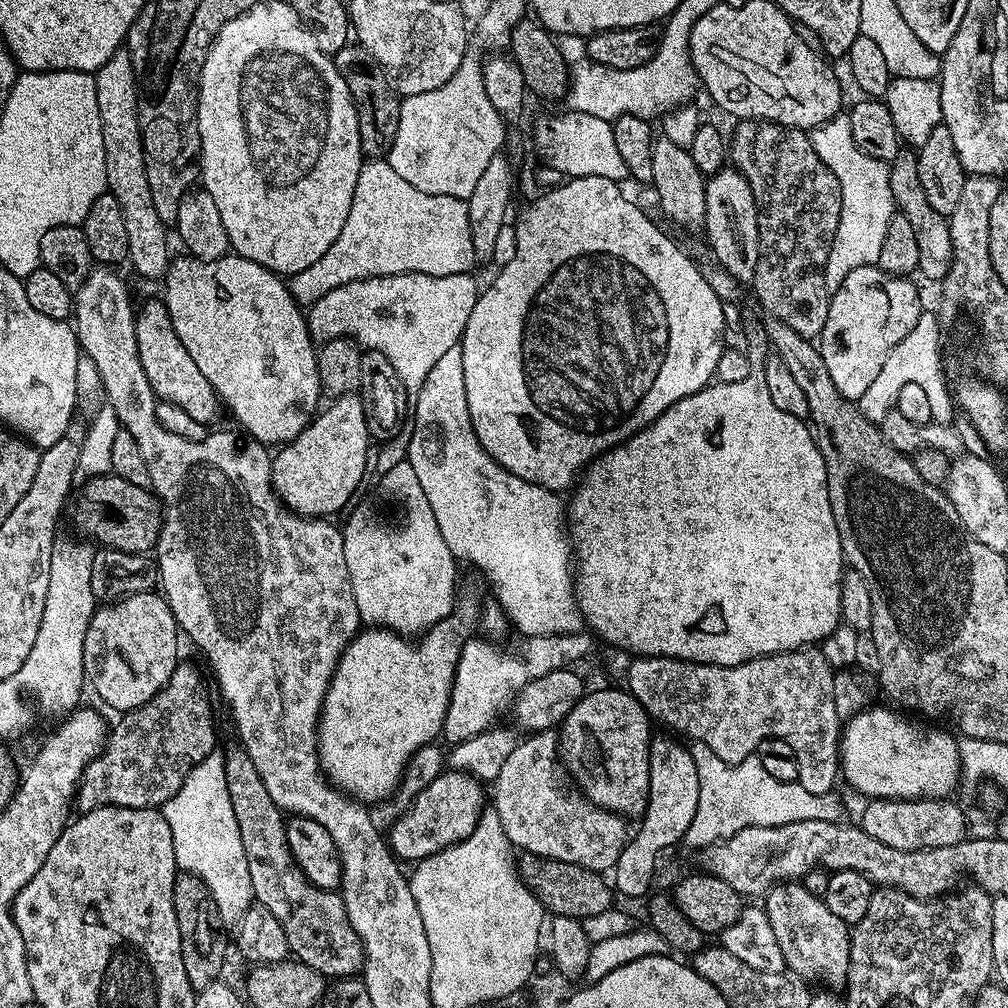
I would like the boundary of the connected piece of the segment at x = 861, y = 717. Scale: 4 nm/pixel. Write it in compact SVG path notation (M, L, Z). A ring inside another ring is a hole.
M865 707L843 725L840 733L840 773L844 780L864 798L874 800L938 800L951 797L956 783L961 783L960 746L957 737L943 732L940 728L931 728L931 723L919 719L907 720L895 707Z

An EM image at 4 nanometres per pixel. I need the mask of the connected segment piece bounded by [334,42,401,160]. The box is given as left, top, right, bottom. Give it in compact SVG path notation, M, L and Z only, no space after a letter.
M360 43L345 44L342 50L334 53L334 59L338 74L342 74L342 82L346 82L352 95L354 110L358 114L358 134L365 157L368 160L385 159L394 142L394 134L398 134L401 97L390 88L378 62Z

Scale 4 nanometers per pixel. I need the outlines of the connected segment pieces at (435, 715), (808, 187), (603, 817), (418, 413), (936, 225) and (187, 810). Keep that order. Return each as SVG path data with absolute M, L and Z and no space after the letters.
M449 618L435 624L433 628L428 629L415 642L399 636L397 632L391 632L389 628L368 626L356 633L354 639L344 647L338 666L334 670L332 681L326 690L324 705L320 711L320 726L316 729L316 745L320 755L320 769L324 771L329 782L335 784L340 791L348 793L353 800L361 801L368 806L375 805L377 802L387 801L393 795L400 783L401 776L404 775L404 767L410 762L411 756L420 747L431 745L436 740L435 736L439 737L443 733L446 710L450 708L450 698L454 694L452 683L456 677L458 658L462 654L466 643L466 635L464 636L463 631L465 632L465 629L457 619Z
M740 120L737 128L730 132L730 160L735 169L744 176L749 183L750 190L753 191L754 202L757 208L758 222L758 262L757 270L751 282L751 291L756 291L756 296L760 299L760 304L765 308L768 316L778 318L778 322L786 322L790 330L809 338L819 337L820 331L826 326L828 317L828 301L830 299L830 289L826 286L824 277L824 267L830 258L830 246L834 242L834 234L838 230L838 218L842 214L842 190L838 178L818 158L818 154L812 145L811 135L802 128L787 128L781 124L775 124L773 120Z
M549 730L547 732L534 732L525 735L523 739L516 743L514 750L510 753L510 758L506 758L506 763L502 765L502 770L498 774L498 778L494 782L496 788L496 804L494 810L498 814L498 822L502 822L502 830L506 834L506 838L512 843L513 849L519 850L521 853L529 852L535 856L541 856L547 860L557 860L558 862L570 862L574 866L586 866L590 870L604 874L615 869L618 862L618 854L622 854L625 844L630 839L630 828L626 825L625 817L617 816L615 812L607 812L605 808L600 808L594 802L590 802L584 797L583 792L572 783L567 772L564 771L563 764L560 763L560 745L558 743L558 736L555 731Z
M459 346L446 350L446 354L434 362L430 374L426 374L426 382L422 382L422 390L418 390L414 398L410 432L411 428L406 458L410 466L414 466L418 486L422 486L430 501L442 539L450 546L457 561L469 560L474 567L484 571L485 578L492 583L495 603L500 605L511 627L515 631L517 628L524 638L581 631L582 617L576 605L574 553L566 527L565 501L557 493L534 482L526 482L518 478L518 474L510 474L482 450L466 406L466 378L462 375Z
M908 148L901 149L896 159L889 165L891 196L899 213L908 220L913 229L918 247L917 273L928 280L943 281L953 262L953 242L950 239L949 224L944 217L927 201L926 192L922 189L921 179L918 177L918 166L915 151Z
M217 750L202 758L202 762L198 762L198 766L186 774L178 794L162 805L162 811L170 826L177 869L181 873L192 873L209 887L225 925L239 925L246 910L252 907L254 897L250 886L250 866L246 866L246 850L238 830L238 818L230 802L224 752Z

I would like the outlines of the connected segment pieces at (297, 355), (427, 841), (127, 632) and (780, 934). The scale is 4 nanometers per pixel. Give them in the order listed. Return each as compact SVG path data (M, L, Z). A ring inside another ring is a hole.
M183 254L169 263L162 277L163 284L162 299L178 338L182 338L182 346L186 346L186 354L194 358L206 382L214 386L223 407L227 411L229 408L233 418L241 424L239 427L265 446L283 446L294 439L317 415L322 389L316 361L318 348L308 333L305 313L287 283L269 268L250 262L250 258L227 254L217 260L200 260Z
M444 770L388 828L386 841L393 856L401 862L419 862L462 842L480 821L481 812L485 811L484 788L475 776Z
M159 591L136 592L125 596L122 600L113 600L97 607L90 618L90 626L86 630L86 646L84 647L84 674L90 688L96 691L96 696L104 704L117 708L117 713L123 714L150 702L176 669L178 657L176 647L181 637L178 635L178 625L170 610L168 601Z
M785 882L775 884L768 891L763 897L762 907L766 918L770 918L778 950L782 950L784 967L793 977L817 980L820 983L817 985L832 990L840 990L847 985L852 945L850 926L842 922L842 918L830 914L821 897L810 894L803 882Z

